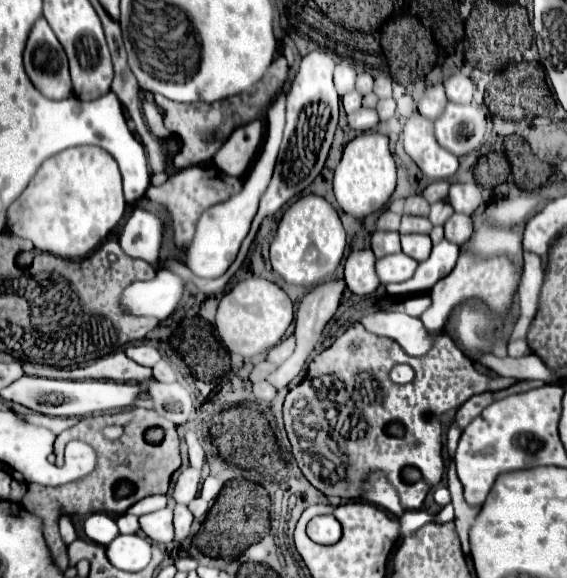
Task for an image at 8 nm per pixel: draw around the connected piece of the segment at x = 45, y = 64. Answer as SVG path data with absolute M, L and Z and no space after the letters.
M40 17L28 37L26 43L26 51L24 51L24 67L26 67L26 75L30 77L30 81L34 83L34 87L48 99L66 99L72 97L72 83L70 83L70 73L68 73L68 59L66 53L60 45L60 41L56 39L54 31L50 29L48 21L44 17Z

